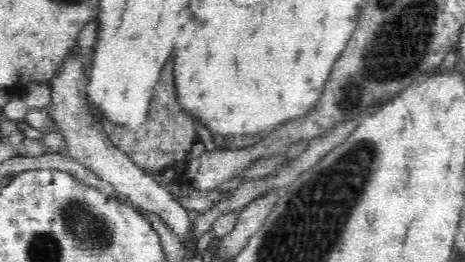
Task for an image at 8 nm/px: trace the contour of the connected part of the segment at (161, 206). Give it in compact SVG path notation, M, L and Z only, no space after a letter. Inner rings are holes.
M72 50L64 60L60 72L52 79L53 98L48 107L48 118L56 124L62 134L67 152L78 163L90 168L98 178L112 184L117 193L123 196L133 206L140 208L145 213L156 213L174 229L180 237L189 236L191 221L188 210L182 208L161 186L158 186L149 176L144 175L142 169L134 165L130 156L116 148L107 137L103 124L92 111L86 82L83 74L84 63L82 57L72 57Z

